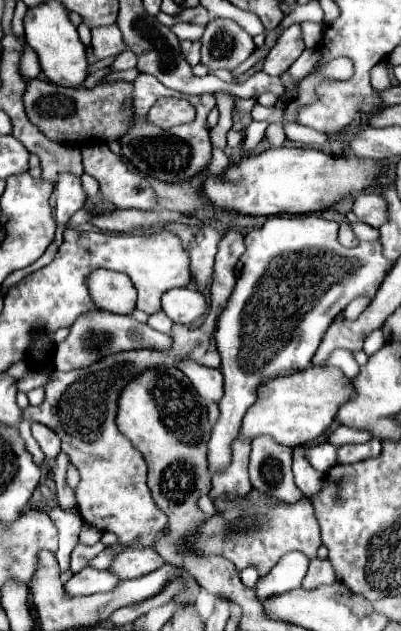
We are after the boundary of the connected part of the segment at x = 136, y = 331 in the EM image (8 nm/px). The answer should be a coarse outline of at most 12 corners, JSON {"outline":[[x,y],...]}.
{"outline":[[97,309],[57,343],[57,371],[89,367],[105,353],[157,349],[169,335]]}

